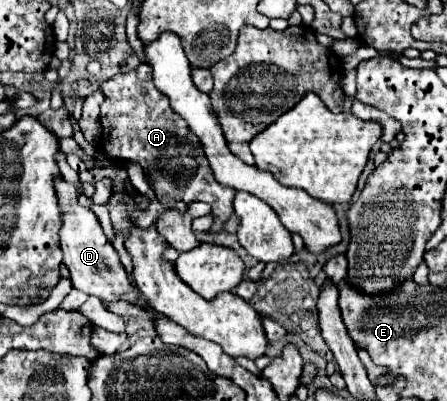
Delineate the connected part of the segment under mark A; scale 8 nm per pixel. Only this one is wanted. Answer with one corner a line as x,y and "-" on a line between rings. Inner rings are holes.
139,64
127,74
117,74
103,82
101,90
105,94
101,104
103,134
99,140
103,152
117,162
139,162
149,174
147,180
163,206
173,206
177,200
207,202
215,216
211,232
219,232
225,220
233,214
235,190
221,186
213,178
199,140
187,130
187,124
171,110
167,98
163,98
151,82
151,66

